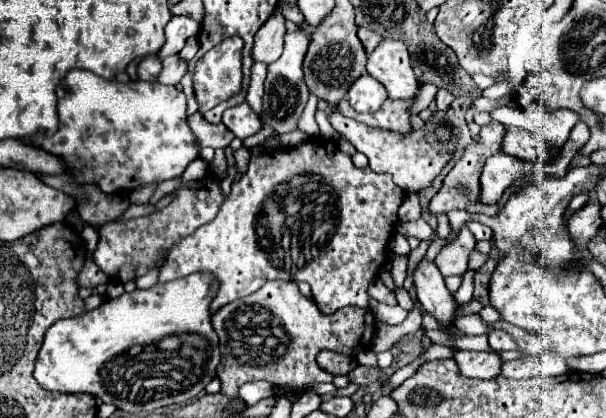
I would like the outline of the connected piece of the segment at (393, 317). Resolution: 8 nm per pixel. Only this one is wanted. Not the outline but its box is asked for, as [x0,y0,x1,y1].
[374,302,408,324]

